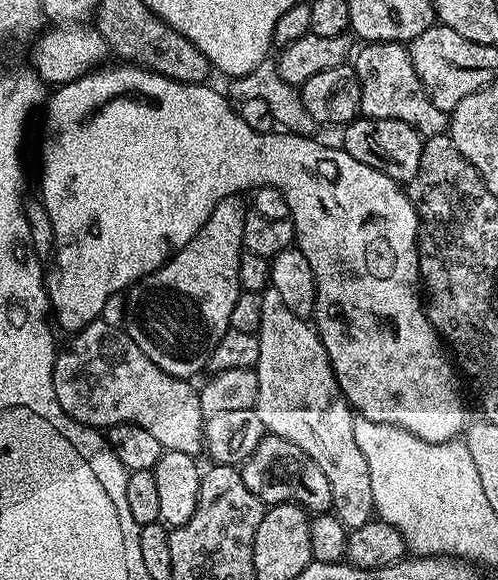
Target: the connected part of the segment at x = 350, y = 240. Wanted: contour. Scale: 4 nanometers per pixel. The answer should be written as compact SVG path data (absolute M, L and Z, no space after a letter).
M128 63L106 64L79 79L69 81L66 85L56 86L48 94L45 109L45 134L41 137L41 194L39 200L45 206L51 219L51 250L53 249L53 270L47 273L47 292L51 306L51 317L58 326L76 331L87 327L102 316L101 308L109 301L112 293L128 290L145 280L150 273L164 265L174 253L177 253L207 223L211 211L223 203L223 199L238 196L242 191L252 191L262 187L278 189L287 199L289 217L293 223L293 235L296 248L307 255L307 263L311 263L311 271L315 275L315 303L312 320L315 322L317 334L321 337L323 347L327 351L327 359L337 376L339 387L349 401L349 406L360 416L375 423L397 425L400 429L411 431L419 439L427 443L443 443L460 438L467 428L465 421L465 405L457 394L457 377L454 362L447 352L441 336L429 321L429 314L423 304L423 282L421 280L421 264L417 253L417 212L411 203L408 192L398 182L393 181L383 171L375 171L375 167L367 167L367 163L359 163L343 147L337 149L333 145L324 145L316 141L316 136L301 136L288 131L260 133L243 123L240 112L231 104L224 92L216 93L212 84L202 83L188 85L175 79L167 79L163 75L143 69L139 65Z

